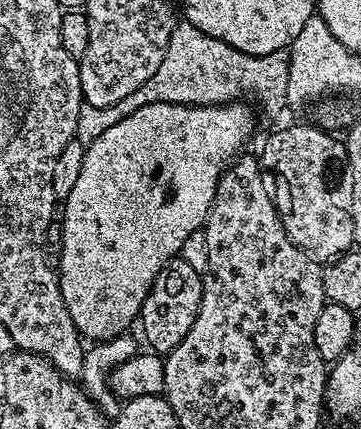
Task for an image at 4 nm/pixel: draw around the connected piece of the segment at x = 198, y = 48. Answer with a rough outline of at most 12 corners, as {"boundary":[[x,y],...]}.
{"boundary":[[187,20],[127,98],[81,103],[87,146],[154,103],[285,109],[289,49],[250,56]]}

